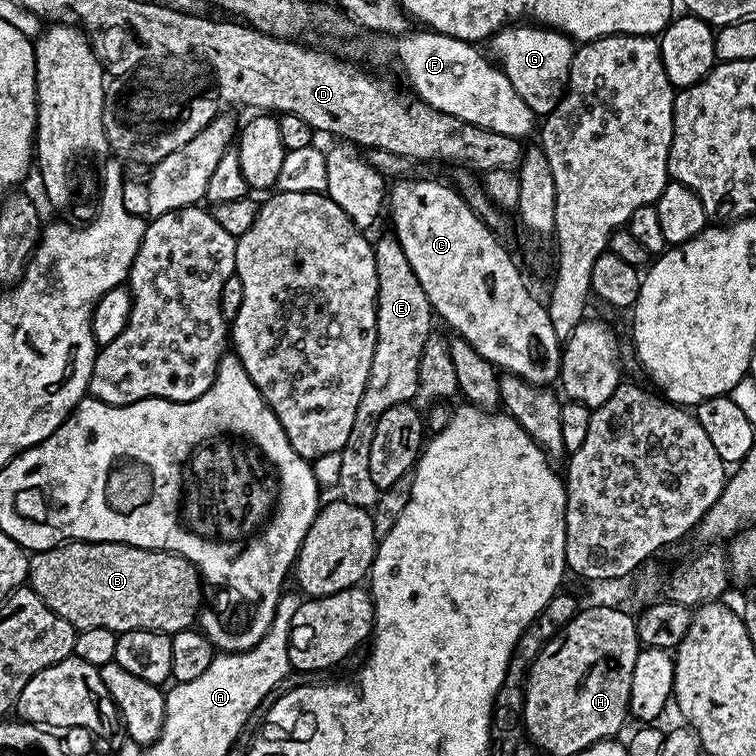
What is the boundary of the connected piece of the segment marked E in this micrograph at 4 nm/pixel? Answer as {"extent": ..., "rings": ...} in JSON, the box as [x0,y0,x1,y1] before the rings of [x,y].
{"extent":[336,235,434,510],"rings":[[[387,235],[380,241],[377,239],[374,244],[378,266],[374,360],[370,362],[370,376],[366,378],[362,402],[358,402],[358,414],[354,414],[350,438],[346,438],[346,446],[340,452],[342,466],[339,467],[336,484],[339,499],[369,510],[376,505],[381,494],[381,489],[376,488],[374,480],[370,478],[370,442],[374,442],[374,426],[378,426],[378,418],[382,418],[390,406],[416,400],[422,346],[426,346],[434,332],[434,313],[426,298],[426,290],[422,290],[418,274],[410,270],[410,262],[406,262],[406,254],[402,254],[402,246],[395,235]]]}

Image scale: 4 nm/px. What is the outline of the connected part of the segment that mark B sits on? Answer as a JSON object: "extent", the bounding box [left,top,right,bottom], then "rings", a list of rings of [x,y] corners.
{"extent":[26,540,202,634],"rings":[[[70,540],[68,543],[59,544],[50,550],[31,553],[28,557],[28,578],[26,584],[27,587],[34,590],[34,594],[38,594],[38,598],[42,598],[42,602],[46,602],[46,606],[50,606],[50,610],[54,610],[54,614],[58,614],[58,618],[66,618],[66,622],[70,622],[78,630],[102,626],[106,630],[117,634],[129,632],[130,630],[150,630],[151,632],[166,632],[171,634],[193,627],[202,612],[202,607],[200,608],[202,577],[200,571],[190,561],[173,552],[159,552],[153,548],[139,548],[138,546],[130,546],[129,544],[103,544],[102,542],[94,542],[93,540]]]}

